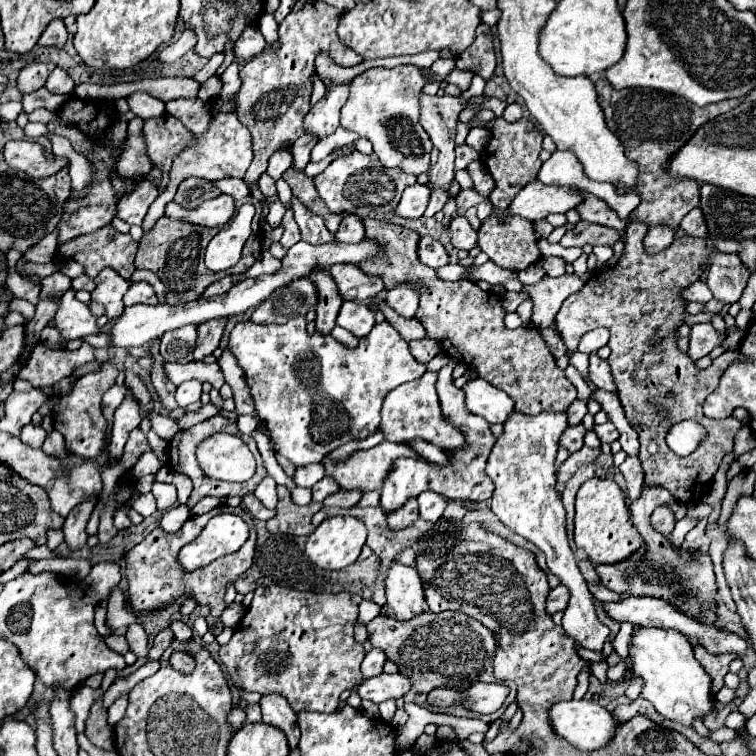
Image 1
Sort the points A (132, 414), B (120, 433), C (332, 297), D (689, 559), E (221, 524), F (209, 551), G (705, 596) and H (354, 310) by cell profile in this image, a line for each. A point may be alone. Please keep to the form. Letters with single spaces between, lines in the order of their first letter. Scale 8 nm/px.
A B
C
D G
E F
H

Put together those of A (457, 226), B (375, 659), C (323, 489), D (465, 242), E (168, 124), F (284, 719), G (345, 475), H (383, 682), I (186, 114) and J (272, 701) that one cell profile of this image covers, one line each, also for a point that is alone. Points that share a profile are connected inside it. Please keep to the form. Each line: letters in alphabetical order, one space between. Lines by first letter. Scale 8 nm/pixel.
A D
B
C
E
F J
G
H
I

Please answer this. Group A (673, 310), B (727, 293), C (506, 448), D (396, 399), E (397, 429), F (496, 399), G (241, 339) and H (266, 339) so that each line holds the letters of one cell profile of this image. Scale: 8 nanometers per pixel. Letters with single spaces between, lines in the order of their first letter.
A
B
C
D E
F
G H

